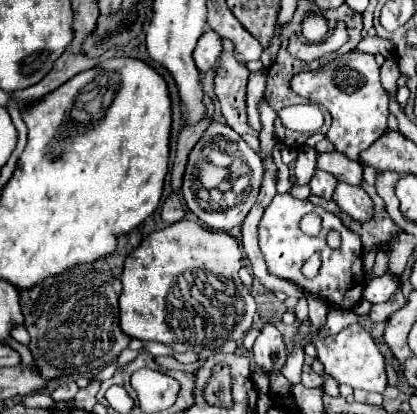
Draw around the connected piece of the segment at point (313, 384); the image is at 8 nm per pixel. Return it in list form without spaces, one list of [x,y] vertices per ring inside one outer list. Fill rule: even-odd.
[[[304,364],[304,368],[302,368],[302,384],[304,384],[306,388],[318,388],[318,386],[324,384],[324,380],[322,380],[322,376],[318,376],[308,364]]]

